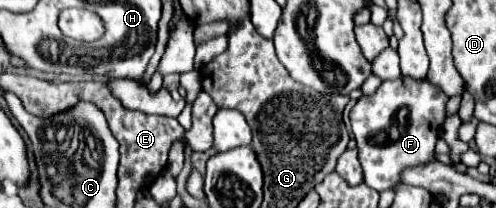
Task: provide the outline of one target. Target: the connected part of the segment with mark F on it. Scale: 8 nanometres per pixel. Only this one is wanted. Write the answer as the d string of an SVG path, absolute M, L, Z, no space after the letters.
M398 77L394 81L384 81L374 95L358 99L358 103L350 111L350 123L352 123L356 147L360 151L364 183L368 187L374 187L376 191L390 189L400 181L400 173L406 167L422 165L422 163L428 163L434 159L434 145L440 137L440 129L446 119L446 111L444 111L446 101L448 101L448 97L438 87L426 83L426 79L418 81L412 77Z

